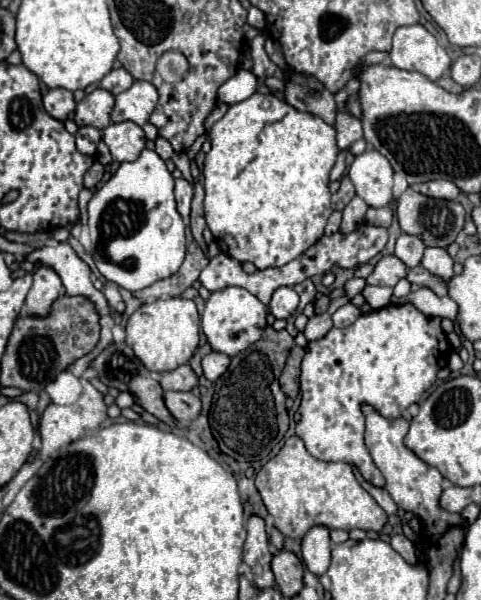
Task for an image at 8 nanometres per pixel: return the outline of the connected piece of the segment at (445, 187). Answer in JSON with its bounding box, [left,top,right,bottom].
[418,179,460,199]

